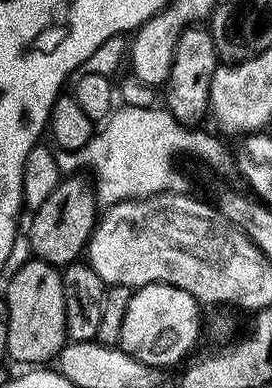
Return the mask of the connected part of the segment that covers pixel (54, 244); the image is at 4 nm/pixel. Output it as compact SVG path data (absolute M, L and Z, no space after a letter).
M65 177L41 206L31 211L32 223L28 226L26 237L39 261L63 268L85 253L88 240L98 225L96 192L93 183L85 178Z

